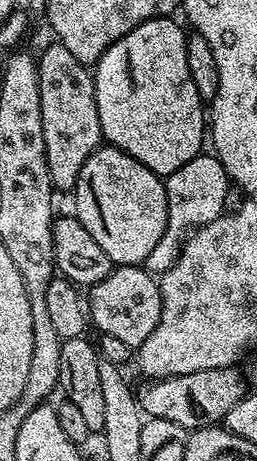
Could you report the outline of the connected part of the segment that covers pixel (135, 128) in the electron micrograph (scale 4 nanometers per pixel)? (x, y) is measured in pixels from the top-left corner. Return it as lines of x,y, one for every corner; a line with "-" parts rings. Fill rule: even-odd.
167,16
144,20
135,26
135,30
123,34
123,38
107,46
105,53
97,59
93,72
102,137
112,147
131,154
131,158
143,162
143,166
162,178
191,162
191,158
202,155
201,143
207,140
207,108
199,90
195,90
191,70
187,67
187,32
175,21

